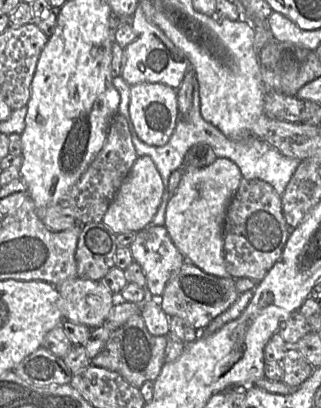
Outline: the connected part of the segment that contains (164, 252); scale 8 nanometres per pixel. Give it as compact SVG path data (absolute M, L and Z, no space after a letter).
M152 224L140 230L129 248L146 276L147 297L159 299L173 274L187 261L164 225Z

